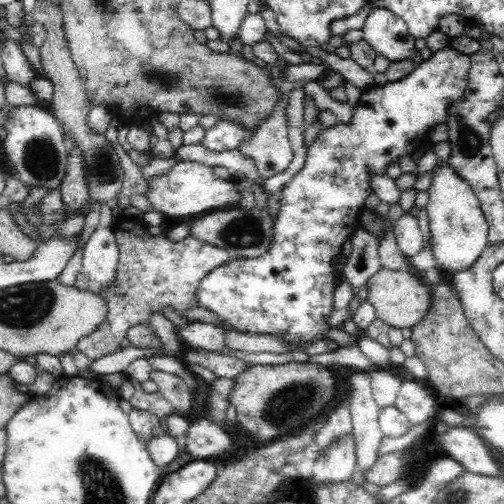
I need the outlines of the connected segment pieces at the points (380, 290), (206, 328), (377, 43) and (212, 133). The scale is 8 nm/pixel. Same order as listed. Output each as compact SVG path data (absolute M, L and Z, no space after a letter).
M382 266L374 276L366 280L364 286L367 288L365 300L374 307L376 318L392 328L411 328L426 316L431 305L430 287L408 270L391 270Z
M193 321L189 326L180 330L179 338L181 342L189 348L202 348L208 351L216 352L231 352L237 351L230 348L225 341L225 330L220 330L220 327L210 323Z
M375 8L368 15L363 29L363 39L390 62L412 59L416 54L415 38L407 31L405 22L391 10Z
M220 119L211 130L204 132L204 135L201 146L205 150L220 154L238 149L245 140L246 131L238 123Z

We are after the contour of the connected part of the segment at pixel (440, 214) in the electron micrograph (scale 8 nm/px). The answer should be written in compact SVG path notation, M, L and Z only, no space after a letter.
M448 162L438 163L436 167L432 184L427 190L429 201L426 207L437 266L440 271L448 275L455 271L468 270L476 262L488 246L489 227L471 186L452 170Z

